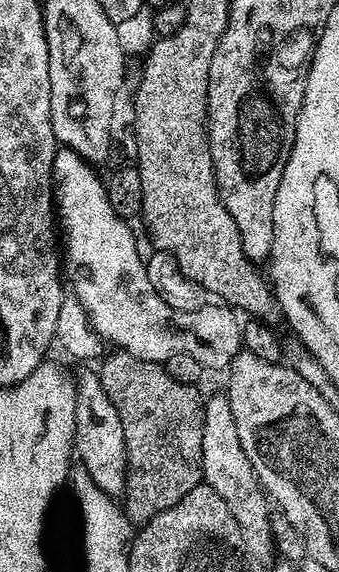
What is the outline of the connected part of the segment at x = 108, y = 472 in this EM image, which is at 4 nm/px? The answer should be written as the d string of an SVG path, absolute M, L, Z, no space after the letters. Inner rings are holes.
M96 369L85 370L76 375L77 403L75 404L75 454L80 465L91 472L91 480L103 488L110 496L121 496L125 493L125 469L127 468L127 448L123 440L123 420L119 420L119 412L115 412L115 404L107 400L107 392L103 392L101 375Z

